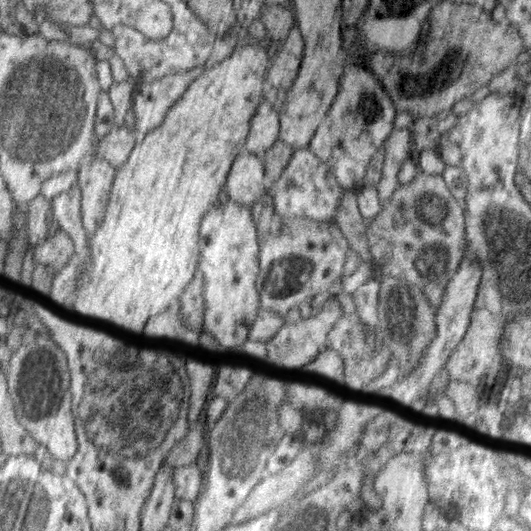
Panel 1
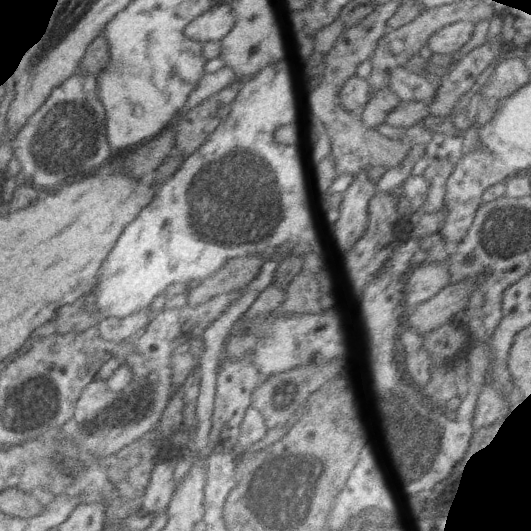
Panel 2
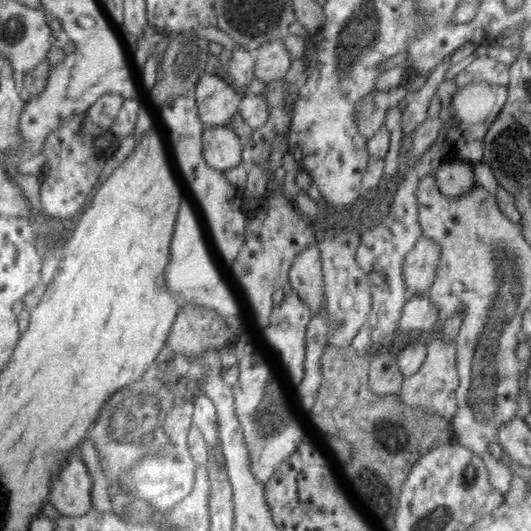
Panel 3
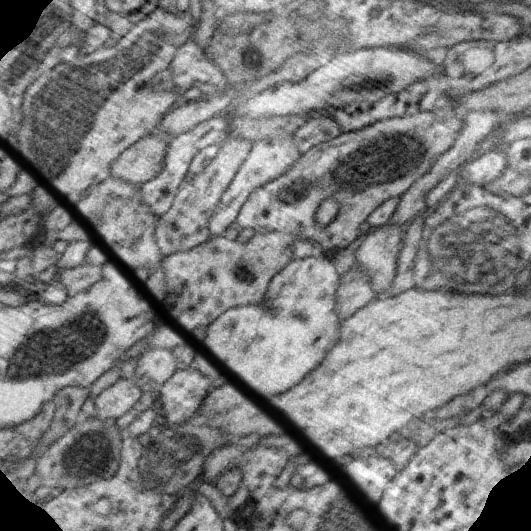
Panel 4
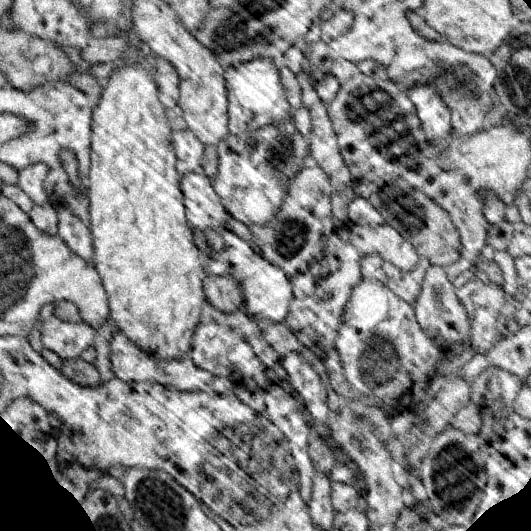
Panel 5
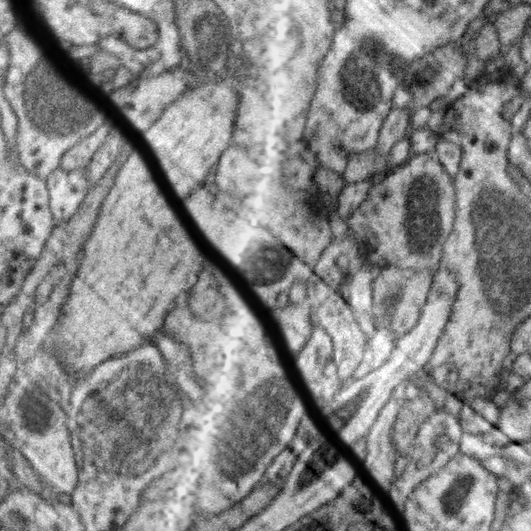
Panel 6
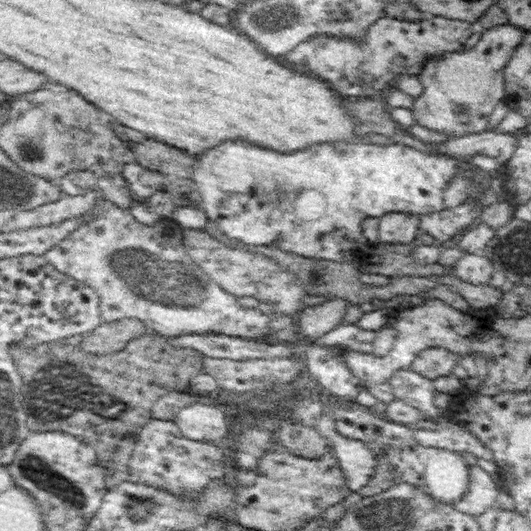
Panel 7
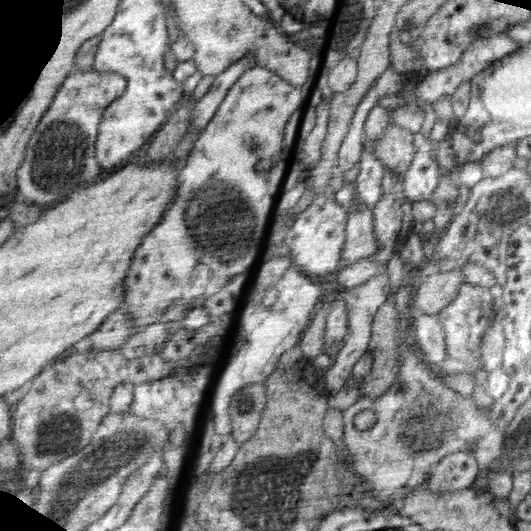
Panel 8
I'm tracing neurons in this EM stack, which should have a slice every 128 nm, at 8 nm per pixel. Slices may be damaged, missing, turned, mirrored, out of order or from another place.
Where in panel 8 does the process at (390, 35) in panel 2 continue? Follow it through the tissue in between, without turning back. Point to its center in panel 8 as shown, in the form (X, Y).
(375, 59)

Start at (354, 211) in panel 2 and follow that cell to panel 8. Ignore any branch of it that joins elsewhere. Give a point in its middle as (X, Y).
(361, 244)

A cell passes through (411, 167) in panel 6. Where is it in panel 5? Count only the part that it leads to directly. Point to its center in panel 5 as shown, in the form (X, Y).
(378, 126)

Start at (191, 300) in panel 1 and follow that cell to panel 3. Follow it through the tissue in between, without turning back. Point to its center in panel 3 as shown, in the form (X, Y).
(199, 329)

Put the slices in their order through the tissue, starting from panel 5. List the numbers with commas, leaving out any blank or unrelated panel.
5, 1, 6, 4, 3, 7, 8, 2

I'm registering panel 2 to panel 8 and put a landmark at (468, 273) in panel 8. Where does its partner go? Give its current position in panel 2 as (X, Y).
(456, 300)

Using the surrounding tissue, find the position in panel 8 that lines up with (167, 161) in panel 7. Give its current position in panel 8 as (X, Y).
(145, 314)

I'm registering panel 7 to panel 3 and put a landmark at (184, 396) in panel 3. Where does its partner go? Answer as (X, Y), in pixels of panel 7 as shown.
(121, 174)

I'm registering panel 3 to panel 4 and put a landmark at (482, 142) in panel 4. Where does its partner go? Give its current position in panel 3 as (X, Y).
(205, 499)

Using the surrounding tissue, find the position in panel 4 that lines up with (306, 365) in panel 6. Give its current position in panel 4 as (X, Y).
(271, 167)

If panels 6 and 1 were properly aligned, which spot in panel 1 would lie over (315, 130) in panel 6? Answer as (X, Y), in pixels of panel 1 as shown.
(320, 142)

